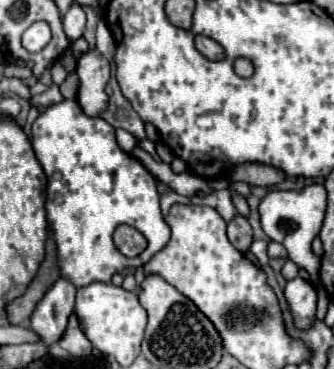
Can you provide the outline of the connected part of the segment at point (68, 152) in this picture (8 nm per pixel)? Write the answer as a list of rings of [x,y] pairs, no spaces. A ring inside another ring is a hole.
[[[62,101],[62,103],[50,105],[32,123],[32,147],[34,147],[36,159],[40,161],[48,177],[46,209],[48,209],[48,215],[50,215],[48,219],[52,223],[54,239],[58,245],[58,263],[60,263],[62,275],[70,279],[76,287],[90,285],[92,281],[108,283],[114,273],[120,273],[128,265],[132,267],[144,265],[154,251],[162,249],[168,243],[170,229],[160,213],[156,179],[138,159],[130,157],[118,147],[112,125],[108,125],[102,117],[96,117],[96,119],[86,117],[76,101]],[[122,223],[138,229],[148,239],[148,247],[138,257],[122,255],[112,241],[114,229]]]

